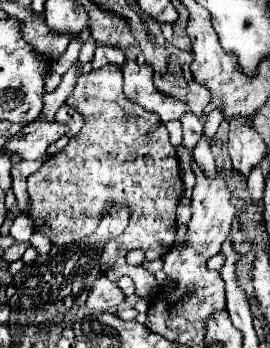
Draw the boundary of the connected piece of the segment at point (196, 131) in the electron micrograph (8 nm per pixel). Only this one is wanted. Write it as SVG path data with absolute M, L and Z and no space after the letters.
M188 111L186 115L182 115L182 127L184 127L184 145L188 149L194 149L194 145L198 143L202 129L204 129L204 121L198 119L192 111Z

